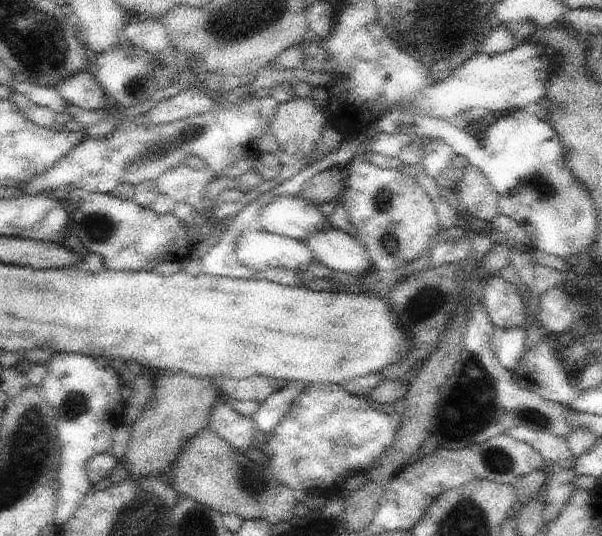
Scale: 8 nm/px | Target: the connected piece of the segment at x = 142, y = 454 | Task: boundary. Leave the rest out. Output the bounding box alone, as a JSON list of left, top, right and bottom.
[123,372,220,479]

